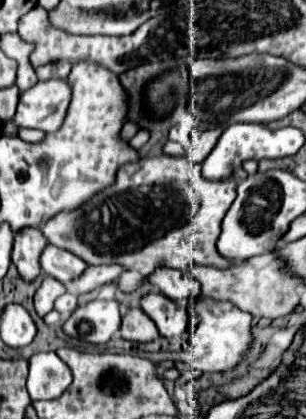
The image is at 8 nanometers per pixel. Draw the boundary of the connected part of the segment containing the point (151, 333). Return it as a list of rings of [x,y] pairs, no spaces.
[[[130,308],[130,312],[122,318],[120,326],[120,336],[130,342],[154,342],[160,338],[156,324],[140,310],[140,308]]]

